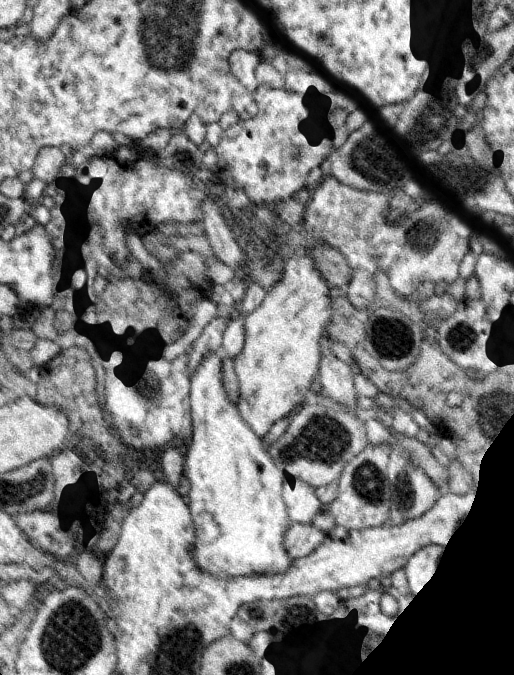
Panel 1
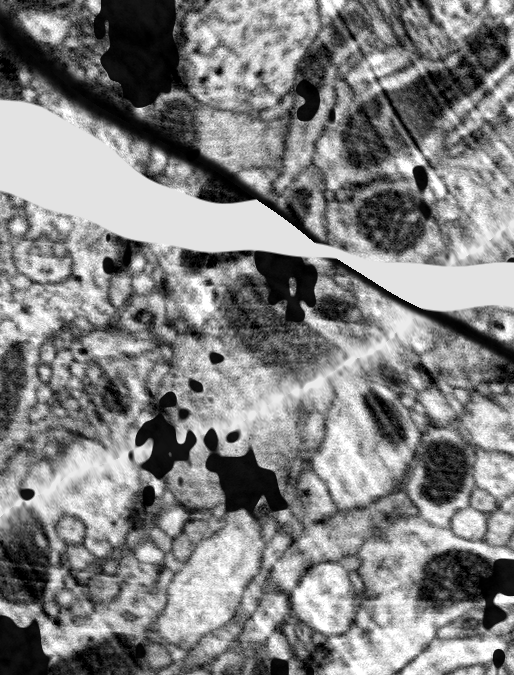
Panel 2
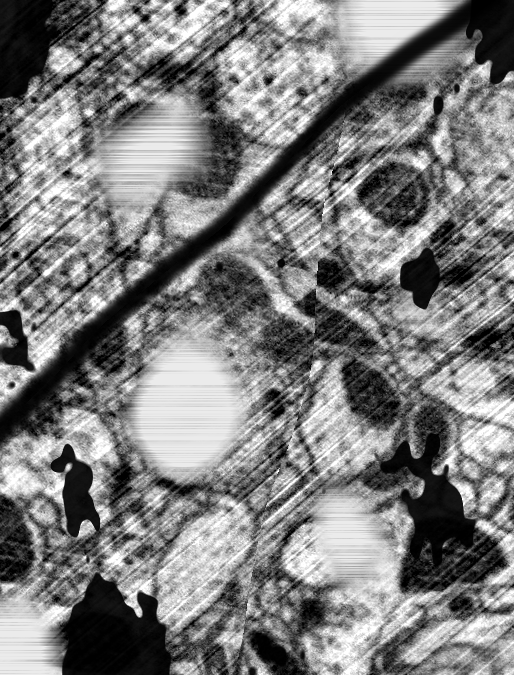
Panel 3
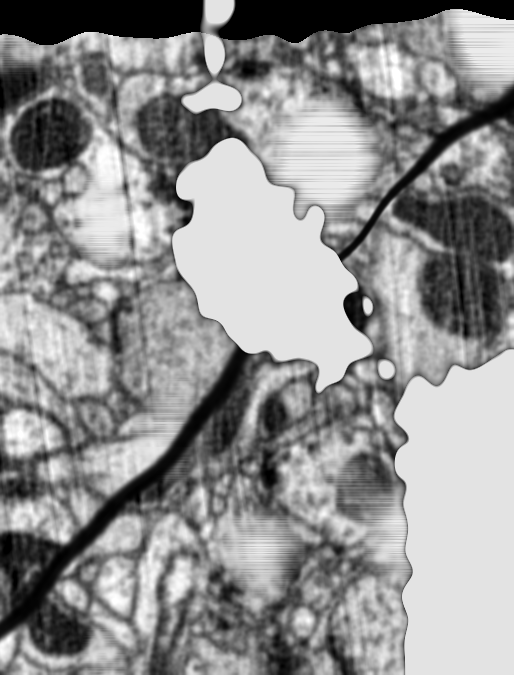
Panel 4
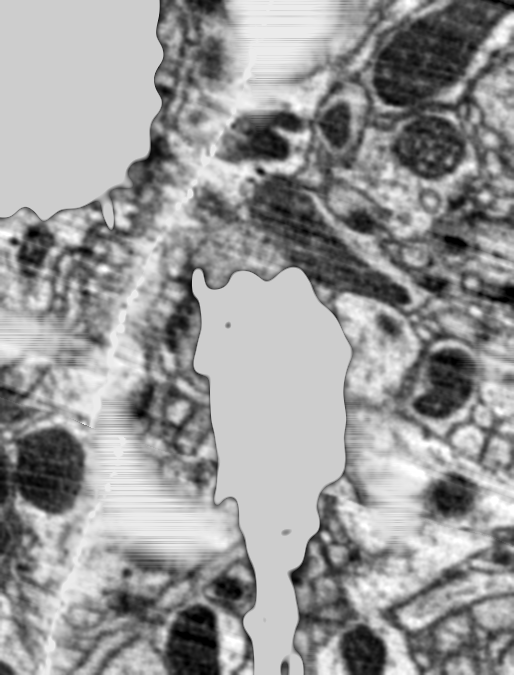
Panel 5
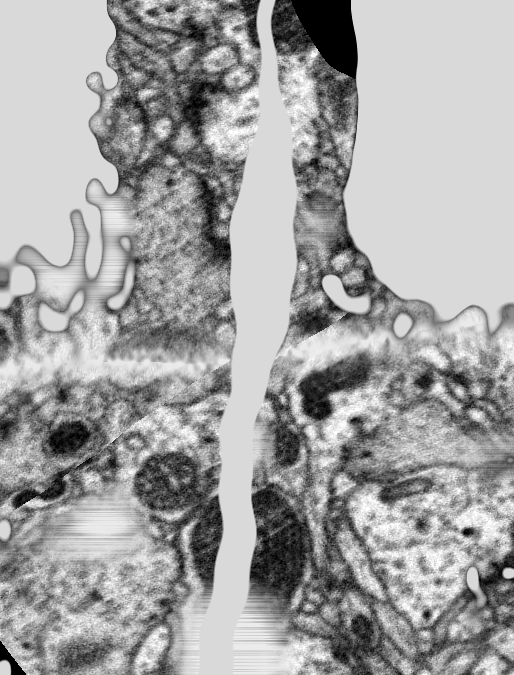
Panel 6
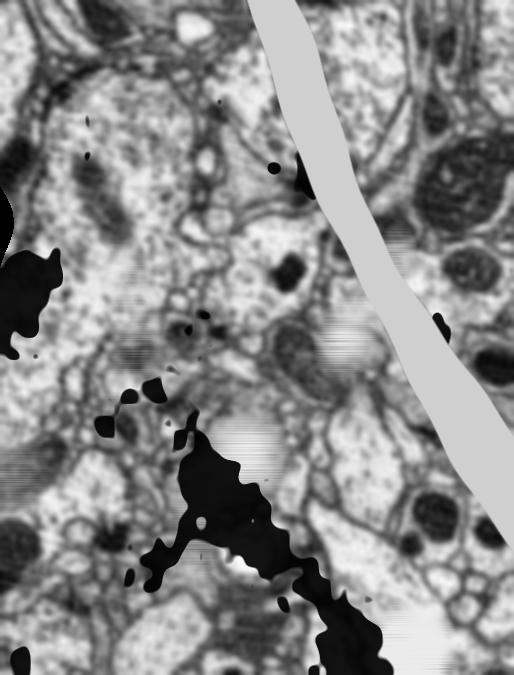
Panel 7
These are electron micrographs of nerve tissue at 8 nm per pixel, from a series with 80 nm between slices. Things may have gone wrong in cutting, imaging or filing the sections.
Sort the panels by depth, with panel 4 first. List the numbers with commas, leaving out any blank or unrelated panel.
4, 3, 2, 5, 6, 7, 1

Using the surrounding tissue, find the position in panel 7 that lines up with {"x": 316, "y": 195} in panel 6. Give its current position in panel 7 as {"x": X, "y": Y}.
{"x": 125, "y": 428}

